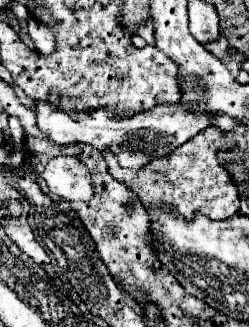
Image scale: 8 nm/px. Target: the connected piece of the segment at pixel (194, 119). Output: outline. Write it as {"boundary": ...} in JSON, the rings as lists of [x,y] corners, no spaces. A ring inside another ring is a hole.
{"boundary":[[[38,101],[38,127],[44,131],[54,143],[58,145],[68,145],[68,143],[86,143],[102,151],[104,147],[112,147],[116,151],[116,157],[122,167],[128,169],[140,169],[144,163],[170,155],[176,147],[204,131],[206,127],[212,125],[210,113],[196,113],[186,109],[182,103],[170,103],[170,105],[158,105],[150,111],[142,111],[140,115],[132,115],[128,119],[116,119],[112,111],[90,111],[90,115],[80,115],[78,121],[74,121],[70,115],[64,111],[56,109],[52,103]]]}

